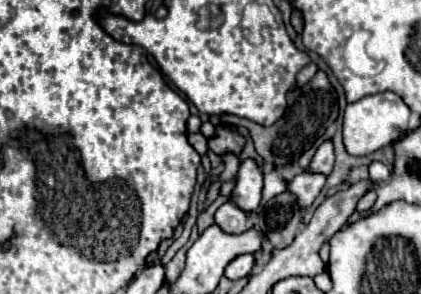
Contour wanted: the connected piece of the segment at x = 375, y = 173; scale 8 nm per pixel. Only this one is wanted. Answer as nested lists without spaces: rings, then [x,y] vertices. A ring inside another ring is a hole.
[[[371,163],[369,165],[369,179],[371,181],[375,181],[375,183],[383,183],[383,181],[387,181],[389,179],[389,167],[387,165],[383,165],[383,163]]]

